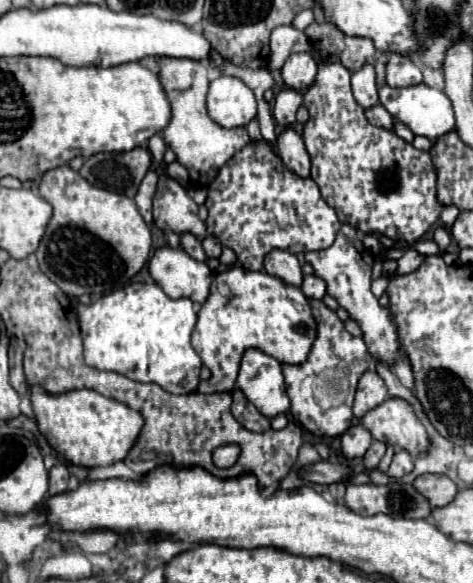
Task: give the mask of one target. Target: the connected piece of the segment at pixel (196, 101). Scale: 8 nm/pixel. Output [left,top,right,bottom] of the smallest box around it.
[159,60,249,186]

